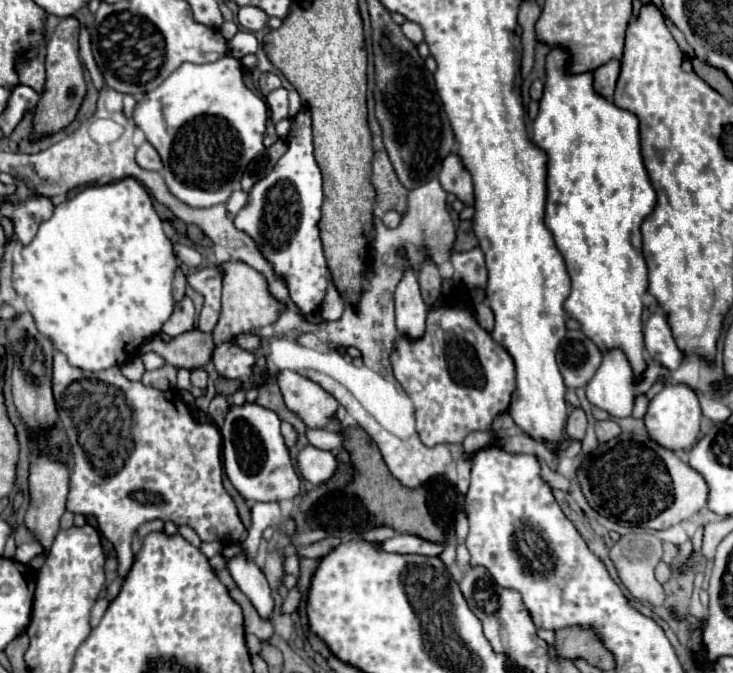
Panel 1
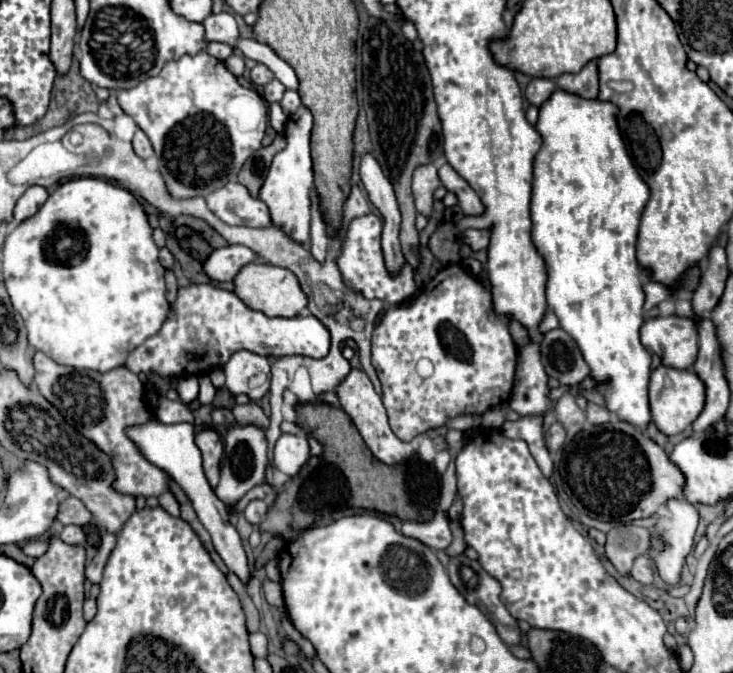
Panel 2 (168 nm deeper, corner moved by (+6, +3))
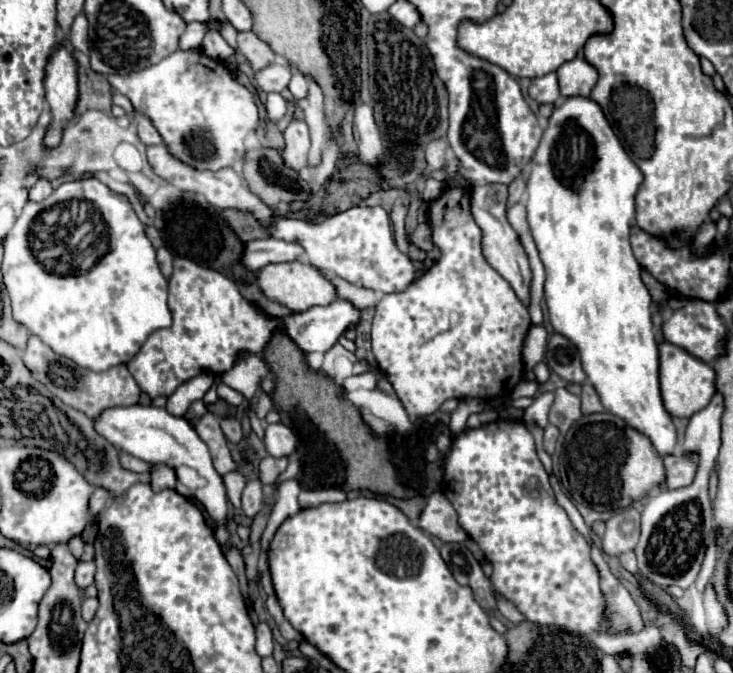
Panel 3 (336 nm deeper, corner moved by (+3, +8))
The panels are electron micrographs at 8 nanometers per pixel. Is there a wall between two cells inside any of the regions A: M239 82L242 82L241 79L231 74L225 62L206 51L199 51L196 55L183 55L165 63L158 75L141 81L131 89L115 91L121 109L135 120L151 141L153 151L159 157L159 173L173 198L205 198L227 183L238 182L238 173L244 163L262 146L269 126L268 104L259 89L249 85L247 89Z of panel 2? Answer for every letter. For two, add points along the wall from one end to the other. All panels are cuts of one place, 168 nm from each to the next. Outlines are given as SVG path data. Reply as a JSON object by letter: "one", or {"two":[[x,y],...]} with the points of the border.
{"A":"one"}

